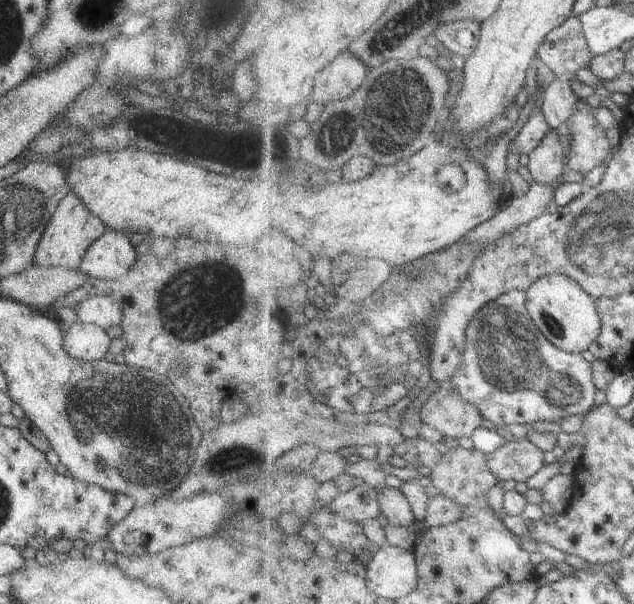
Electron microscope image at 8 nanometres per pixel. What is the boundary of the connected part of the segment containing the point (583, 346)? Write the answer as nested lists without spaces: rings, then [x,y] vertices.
[[[566,274],[544,276],[527,291],[527,294],[528,307],[533,320],[551,344],[555,344],[560,349],[573,354],[582,353],[585,350],[590,350],[591,345],[597,342],[602,335],[603,321],[602,313],[598,309],[598,301],[595,300],[594,296],[591,296],[590,292],[587,292],[587,289],[583,288],[582,284],[579,284],[578,280]]]

